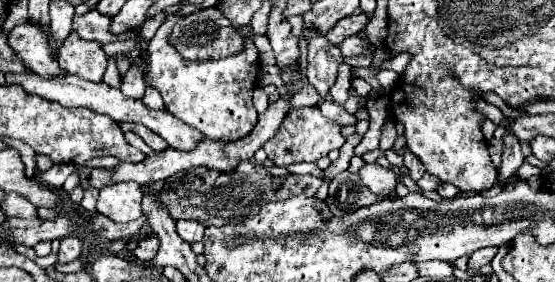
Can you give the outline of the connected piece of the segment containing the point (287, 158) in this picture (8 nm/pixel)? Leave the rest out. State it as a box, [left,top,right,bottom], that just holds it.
[264,108,346,166]

